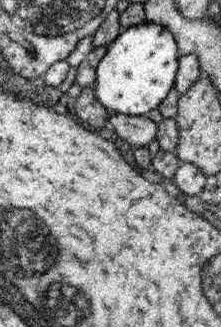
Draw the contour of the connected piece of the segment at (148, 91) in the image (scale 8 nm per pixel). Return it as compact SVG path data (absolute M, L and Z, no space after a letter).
M144 20L121 30L106 45L106 53L95 70L93 91L105 112L146 116L166 98L177 73L177 46L172 34L163 26Z

